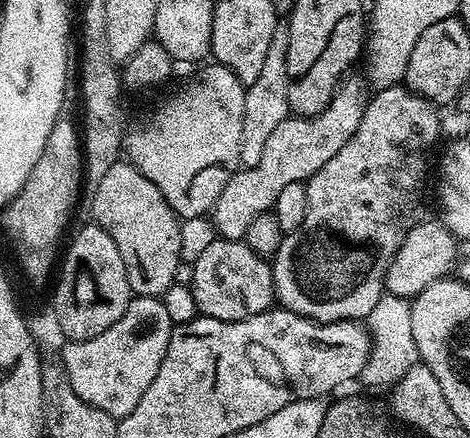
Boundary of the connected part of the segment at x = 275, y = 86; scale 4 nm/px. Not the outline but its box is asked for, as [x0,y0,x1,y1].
[239,23,291,169]

